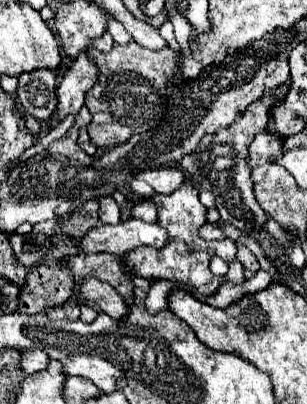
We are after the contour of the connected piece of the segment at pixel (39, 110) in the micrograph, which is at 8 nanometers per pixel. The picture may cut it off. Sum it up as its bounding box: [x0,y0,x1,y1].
[17,69,57,121]

